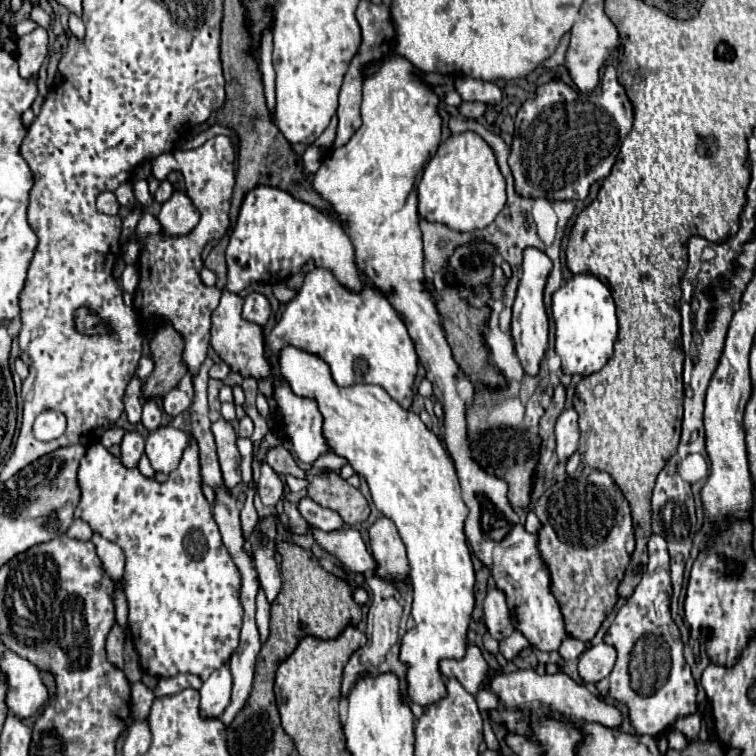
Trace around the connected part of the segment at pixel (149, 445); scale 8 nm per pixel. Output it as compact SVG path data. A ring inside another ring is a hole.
M171 425L159 427L157 431L149 433L145 441L145 453L151 461L151 467L155 471L171 473L179 465L187 443L189 443L189 435Z

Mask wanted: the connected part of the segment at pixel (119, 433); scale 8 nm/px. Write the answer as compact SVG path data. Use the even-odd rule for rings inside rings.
M109 429L105 431L105 437L101 437L101 443L105 447L111 447L111 445L119 445L121 443L121 437L123 437L123 429Z

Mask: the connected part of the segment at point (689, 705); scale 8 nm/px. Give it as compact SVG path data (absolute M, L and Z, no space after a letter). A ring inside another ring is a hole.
M651 535L647 543L649 569L637 585L635 593L617 611L615 621L605 633L605 643L613 645L619 653L619 665L609 677L597 683L603 697L613 697L629 707L629 719L637 735L659 737L661 731L671 729L673 721L681 715L697 711L697 683L683 657L683 643L677 625L669 613L671 577L667 541L661 535ZM615 637L623 637L615 641ZM637 681L637 689L633 689Z

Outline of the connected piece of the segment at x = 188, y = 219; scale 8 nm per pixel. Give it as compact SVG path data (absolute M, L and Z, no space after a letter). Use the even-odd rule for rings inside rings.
M175 191L171 199L163 203L157 219L167 235L187 235L199 223L199 210L189 201L187 193Z

